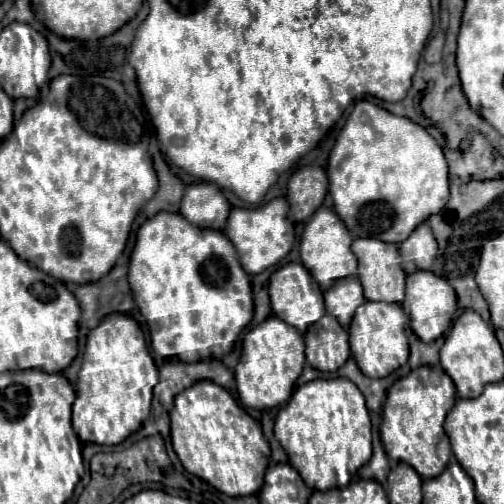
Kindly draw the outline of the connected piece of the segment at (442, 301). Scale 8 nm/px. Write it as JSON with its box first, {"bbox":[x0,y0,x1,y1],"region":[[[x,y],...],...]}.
{"bbox":[402,271,456,343],"region":[[[416,271],[406,277],[405,298],[402,308],[406,309],[410,317],[410,327],[412,331],[424,341],[430,343],[446,333],[446,329],[452,323],[452,317],[456,313],[456,293],[450,287],[450,283],[432,271]]]}

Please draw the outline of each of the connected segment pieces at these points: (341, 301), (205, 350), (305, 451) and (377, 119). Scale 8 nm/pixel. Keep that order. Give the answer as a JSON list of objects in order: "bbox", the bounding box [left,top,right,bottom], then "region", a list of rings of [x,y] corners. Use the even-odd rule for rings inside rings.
[{"bbox":[324,277,364,327],"region":[[[354,277],[338,279],[328,291],[324,291],[324,303],[326,313],[334,315],[342,327],[348,327],[356,307],[364,303],[360,281]]]},{"bbox":[128,211,254,363],"region":[[[160,211],[140,225],[136,233],[136,245],[130,255],[128,283],[138,309],[148,323],[152,349],[162,357],[176,357],[186,363],[200,359],[220,359],[230,353],[232,343],[250,323],[254,313],[250,277],[238,263],[238,255],[230,239],[226,239],[222,231],[200,229],[188,223],[180,213]]]},{"bbox":[274,377,372,491],"region":[[[342,377],[314,379],[300,385],[280,409],[274,423],[274,435],[304,483],[318,491],[348,485],[352,475],[372,457],[370,415],[364,395],[350,379]]]},{"bbox":[328,101,448,243],"region":[[[358,101],[340,131],[328,157],[328,181],[334,209],[350,227],[352,237],[374,237],[386,243],[402,243],[418,223],[440,213],[448,203],[448,165],[434,137],[408,117],[394,115],[372,101]]]}]

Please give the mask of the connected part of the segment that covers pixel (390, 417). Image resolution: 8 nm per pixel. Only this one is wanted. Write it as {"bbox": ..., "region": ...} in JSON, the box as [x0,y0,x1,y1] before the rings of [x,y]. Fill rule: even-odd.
{"bbox":[380,365,456,479],"region":[[[422,365],[412,369],[406,377],[398,379],[386,393],[382,409],[380,437],[386,455],[396,461],[412,465],[424,479],[442,473],[442,467],[450,461],[450,441],[444,433],[444,419],[450,407],[456,403],[456,387],[446,371],[436,365]]]}

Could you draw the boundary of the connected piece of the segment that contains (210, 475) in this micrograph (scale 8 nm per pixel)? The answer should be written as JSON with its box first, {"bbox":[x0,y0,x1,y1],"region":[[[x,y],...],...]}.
{"bbox":[170,381,270,495],"region":[[[198,381],[176,395],[170,411],[172,447],[188,473],[230,495],[256,495],[270,459],[270,445],[260,425],[238,407],[232,395],[214,381]]]}

